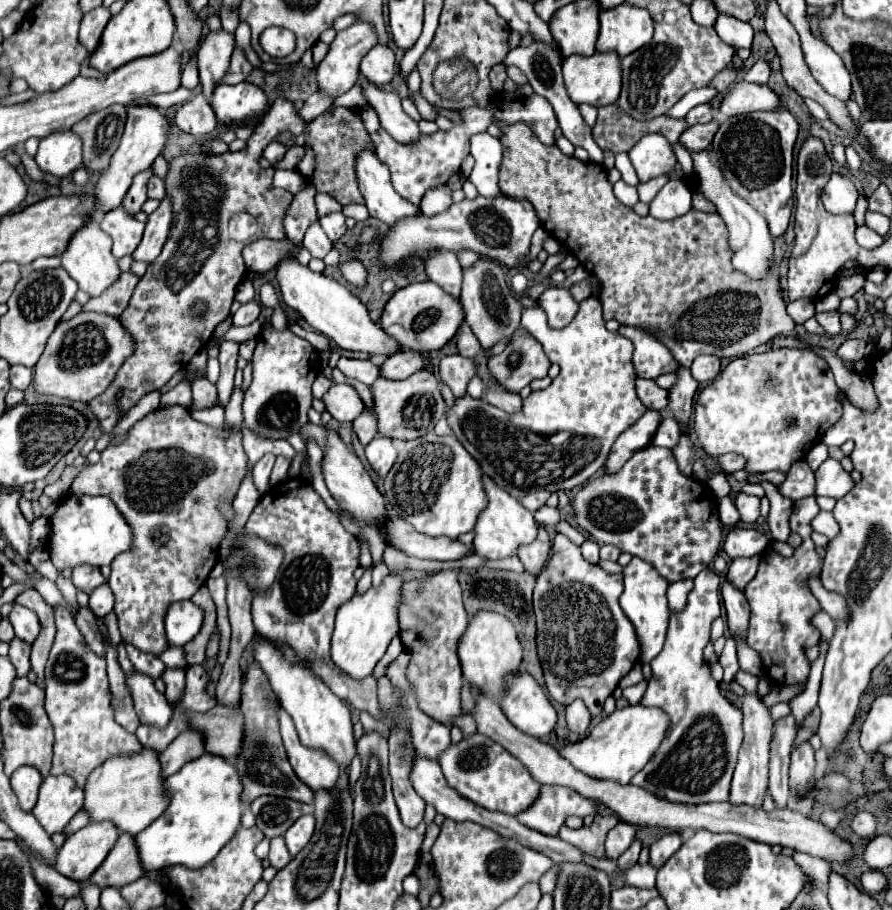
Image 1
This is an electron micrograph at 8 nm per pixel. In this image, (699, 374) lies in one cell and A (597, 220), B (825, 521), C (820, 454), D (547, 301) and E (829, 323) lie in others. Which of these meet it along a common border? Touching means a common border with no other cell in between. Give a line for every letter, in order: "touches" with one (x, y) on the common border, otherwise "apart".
A: touches (704, 354)
B: apart
C: apart
D: apart
E: apart

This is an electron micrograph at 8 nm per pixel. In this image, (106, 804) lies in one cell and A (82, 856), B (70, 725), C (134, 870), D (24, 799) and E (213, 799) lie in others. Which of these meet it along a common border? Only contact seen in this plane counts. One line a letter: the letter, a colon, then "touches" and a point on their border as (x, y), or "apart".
A: touches (108, 819)
B: touches (107, 759)
C: touches (127, 832)
D: apart
E: touches (163, 811)

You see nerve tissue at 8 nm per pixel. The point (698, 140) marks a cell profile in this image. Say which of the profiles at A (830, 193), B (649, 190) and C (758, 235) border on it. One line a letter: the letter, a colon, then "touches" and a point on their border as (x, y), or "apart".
A: apart
B: apart
C: touches (698, 150)

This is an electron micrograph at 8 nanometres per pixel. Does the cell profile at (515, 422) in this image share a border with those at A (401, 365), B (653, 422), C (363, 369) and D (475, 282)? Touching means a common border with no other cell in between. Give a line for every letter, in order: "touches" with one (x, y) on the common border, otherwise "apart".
A: apart
B: touches (620, 434)
C: apart
D: touches (521, 316)

